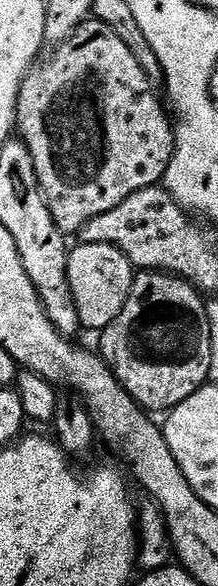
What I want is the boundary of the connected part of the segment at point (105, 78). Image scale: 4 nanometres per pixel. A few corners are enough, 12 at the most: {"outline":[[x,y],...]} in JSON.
{"outline":[[90,18],[25,75],[16,131],[60,232],[160,185],[177,134]]}

